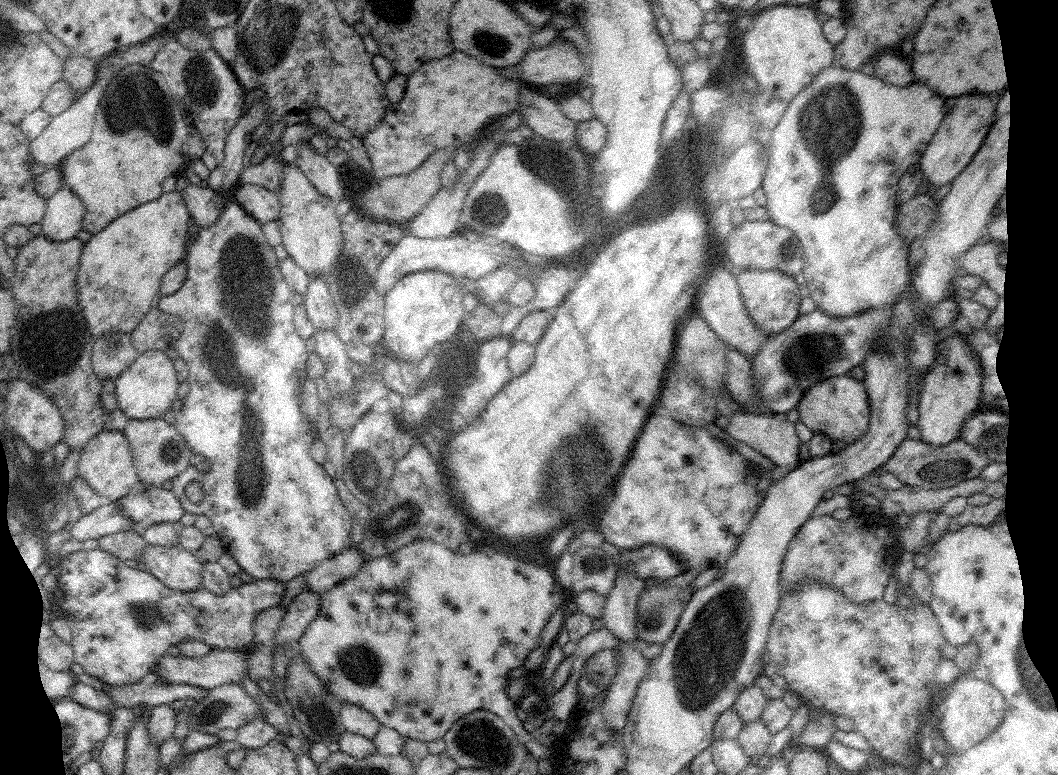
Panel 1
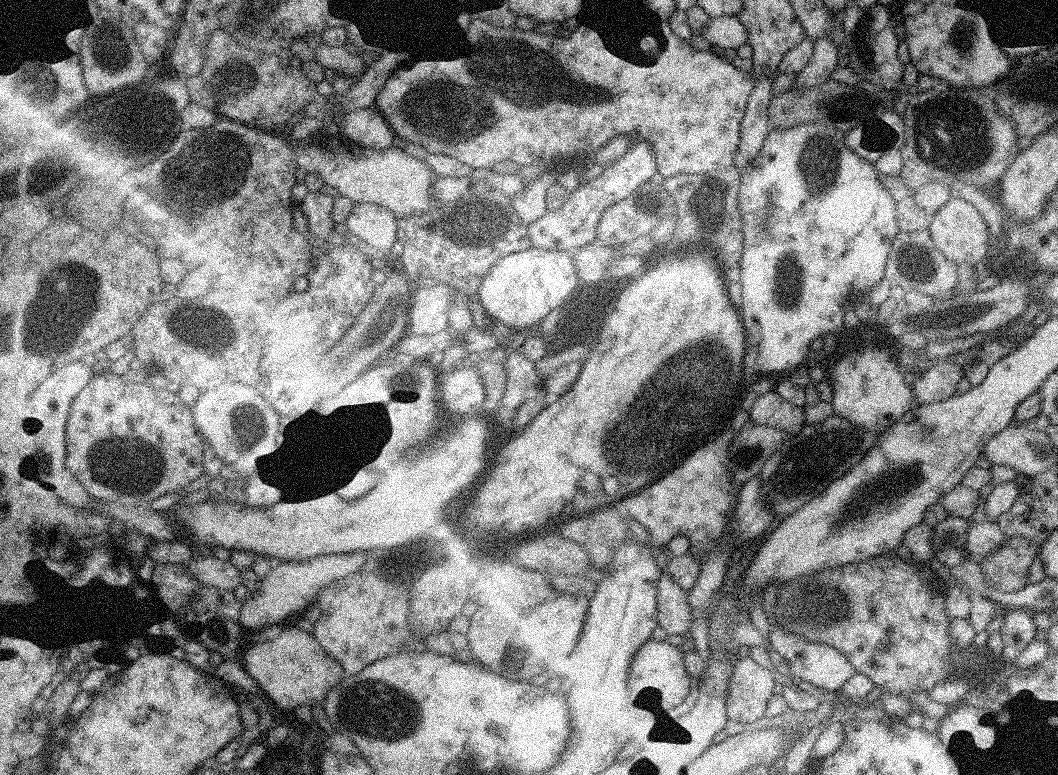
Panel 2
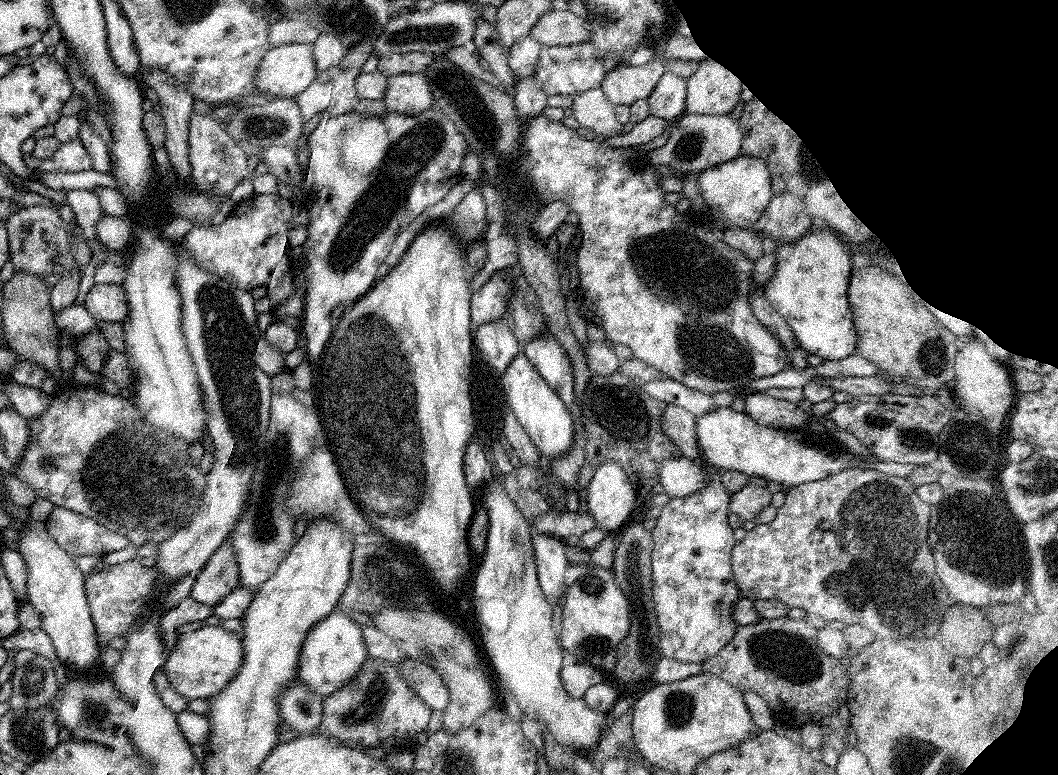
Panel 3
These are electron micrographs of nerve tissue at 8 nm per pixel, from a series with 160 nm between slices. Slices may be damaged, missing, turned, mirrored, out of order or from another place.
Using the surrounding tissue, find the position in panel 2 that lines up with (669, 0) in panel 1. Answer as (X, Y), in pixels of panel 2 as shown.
(232, 572)

